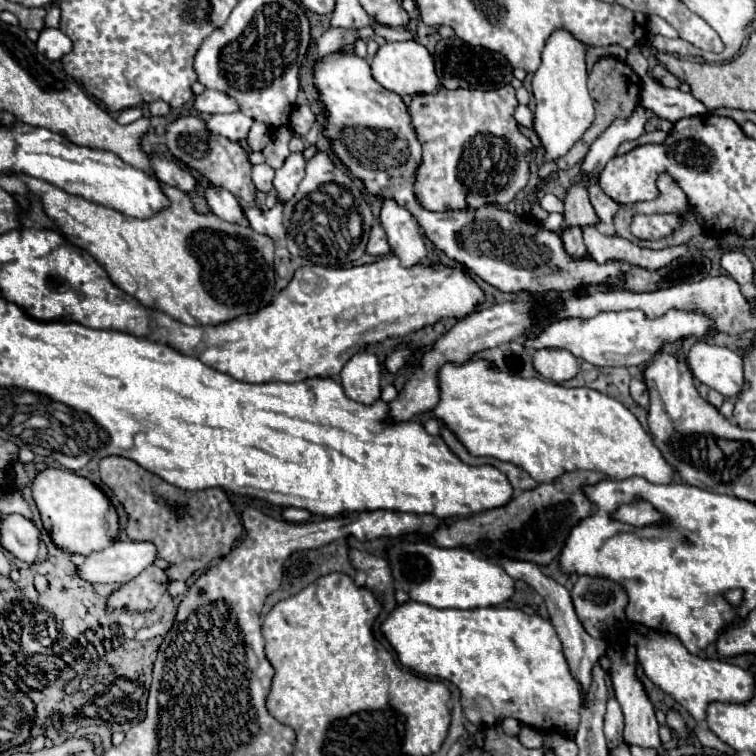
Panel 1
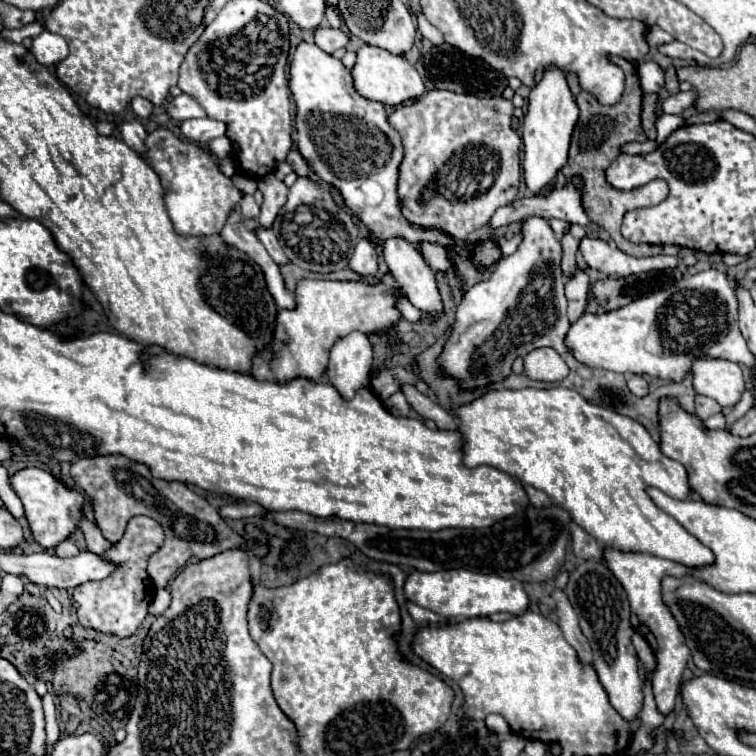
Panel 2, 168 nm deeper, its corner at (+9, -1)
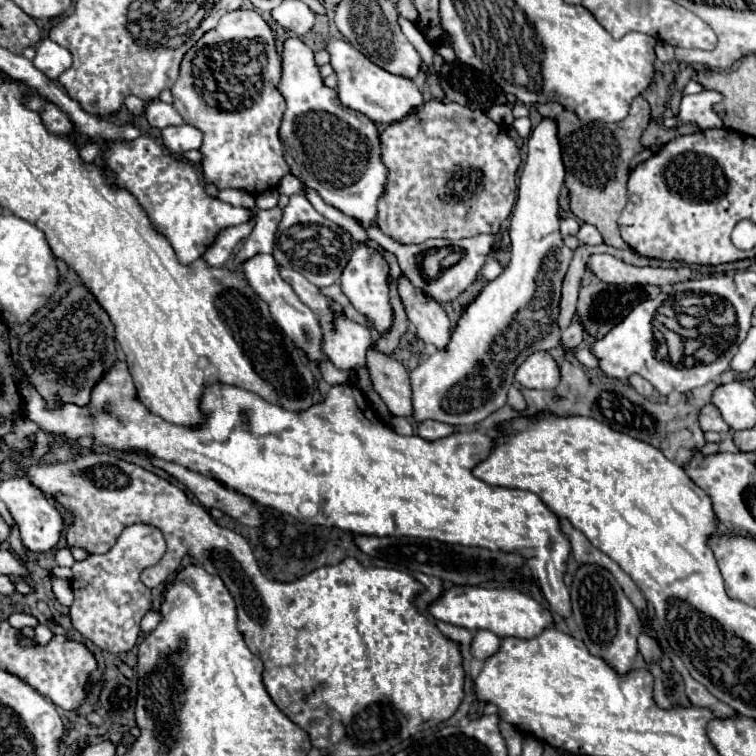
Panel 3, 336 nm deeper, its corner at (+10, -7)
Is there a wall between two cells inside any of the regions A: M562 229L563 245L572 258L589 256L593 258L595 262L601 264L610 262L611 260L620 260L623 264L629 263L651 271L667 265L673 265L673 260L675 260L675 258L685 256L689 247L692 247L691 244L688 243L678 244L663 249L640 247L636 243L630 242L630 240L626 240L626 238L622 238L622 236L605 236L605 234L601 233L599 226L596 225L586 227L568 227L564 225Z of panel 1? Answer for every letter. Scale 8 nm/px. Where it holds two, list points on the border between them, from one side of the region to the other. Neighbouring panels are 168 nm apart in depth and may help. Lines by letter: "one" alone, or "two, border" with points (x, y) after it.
A: two, border (582, 227), (581, 236), (588, 255)

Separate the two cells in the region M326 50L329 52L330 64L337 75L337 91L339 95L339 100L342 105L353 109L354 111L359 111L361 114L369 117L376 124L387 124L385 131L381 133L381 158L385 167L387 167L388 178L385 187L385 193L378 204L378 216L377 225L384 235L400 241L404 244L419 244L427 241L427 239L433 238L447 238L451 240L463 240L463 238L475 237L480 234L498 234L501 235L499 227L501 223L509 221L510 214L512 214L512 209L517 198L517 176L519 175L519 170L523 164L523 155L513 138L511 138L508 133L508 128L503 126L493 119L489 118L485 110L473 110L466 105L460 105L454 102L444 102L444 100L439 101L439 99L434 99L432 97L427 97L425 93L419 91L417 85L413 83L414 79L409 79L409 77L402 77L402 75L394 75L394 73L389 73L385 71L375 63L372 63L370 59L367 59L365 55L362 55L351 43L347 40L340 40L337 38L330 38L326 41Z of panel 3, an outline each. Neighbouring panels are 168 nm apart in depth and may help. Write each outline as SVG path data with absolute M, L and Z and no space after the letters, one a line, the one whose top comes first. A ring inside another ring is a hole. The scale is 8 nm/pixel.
M331 37L326 41L325 48L329 52L330 64L337 75L336 89L339 100L345 107L359 111L376 124L391 124L405 118L423 104L426 95L419 91L417 85L413 83L414 79L394 75L378 67L347 40Z
M432 97L425 98L422 105L406 115L405 118L386 125L387 128L381 133L381 158L385 167L387 167L388 178L385 187L385 193L378 204L377 225L384 235L400 241L404 244L419 244L433 238L447 238L451 240L463 240L463 238L475 237L480 234L498 234L501 235L499 227L501 223L509 221L510 214L517 198L517 176L523 164L523 155L513 138L508 133L508 128L493 119L489 118L485 110L473 110L466 105L460 105L454 102L439 101Z

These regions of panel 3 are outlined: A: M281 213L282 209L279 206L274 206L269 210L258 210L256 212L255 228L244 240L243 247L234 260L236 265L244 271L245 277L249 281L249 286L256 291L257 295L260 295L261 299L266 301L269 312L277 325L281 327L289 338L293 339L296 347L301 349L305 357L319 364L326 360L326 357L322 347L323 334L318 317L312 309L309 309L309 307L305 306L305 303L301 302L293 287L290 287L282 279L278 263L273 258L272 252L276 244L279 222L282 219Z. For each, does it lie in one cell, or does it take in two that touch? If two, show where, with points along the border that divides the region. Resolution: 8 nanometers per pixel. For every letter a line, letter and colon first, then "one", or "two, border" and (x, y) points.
A: two, border (271, 254), (258, 252), (245, 259), (238, 266)

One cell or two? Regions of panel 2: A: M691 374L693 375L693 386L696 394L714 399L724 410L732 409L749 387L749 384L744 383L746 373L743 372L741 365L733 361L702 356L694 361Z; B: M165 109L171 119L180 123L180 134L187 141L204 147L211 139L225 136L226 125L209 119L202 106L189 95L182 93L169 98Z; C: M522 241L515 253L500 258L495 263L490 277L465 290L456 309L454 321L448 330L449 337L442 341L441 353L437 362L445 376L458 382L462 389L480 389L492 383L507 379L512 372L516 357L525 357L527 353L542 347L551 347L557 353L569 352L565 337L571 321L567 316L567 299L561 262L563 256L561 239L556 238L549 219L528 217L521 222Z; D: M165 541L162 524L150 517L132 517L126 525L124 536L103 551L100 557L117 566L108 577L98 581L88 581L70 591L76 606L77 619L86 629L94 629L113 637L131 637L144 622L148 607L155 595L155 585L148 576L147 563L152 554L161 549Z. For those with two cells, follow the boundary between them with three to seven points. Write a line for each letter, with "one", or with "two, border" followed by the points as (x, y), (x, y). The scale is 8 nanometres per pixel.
A: one
B: two, border (206, 117), (187, 118), (179, 122)
C: one
D: one

